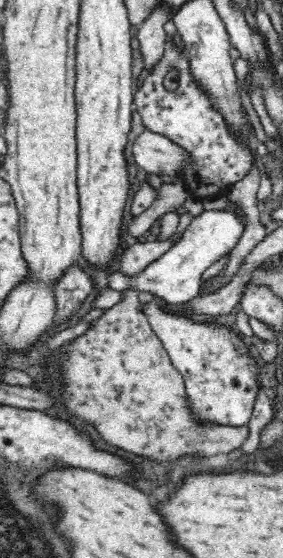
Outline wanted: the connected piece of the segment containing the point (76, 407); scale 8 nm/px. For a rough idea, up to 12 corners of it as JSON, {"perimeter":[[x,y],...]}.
{"perimeter":[[140,290],[45,356],[58,410],[150,460],[232,452],[200,422]]}

